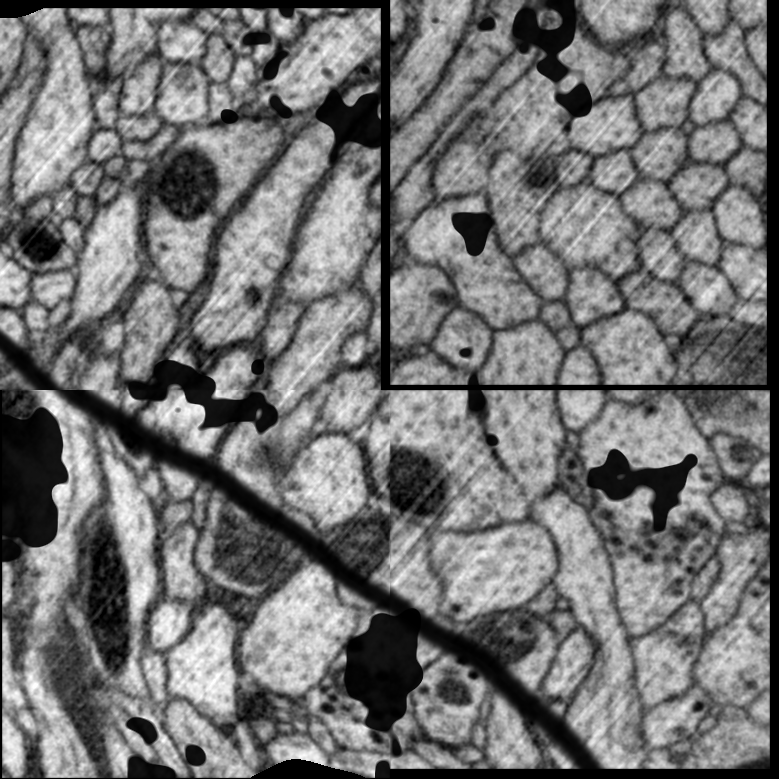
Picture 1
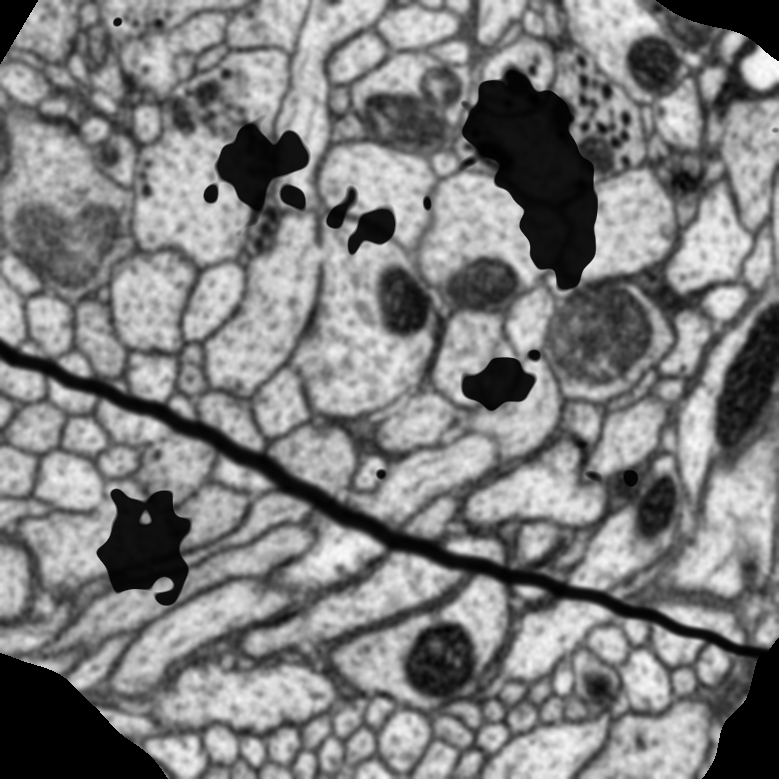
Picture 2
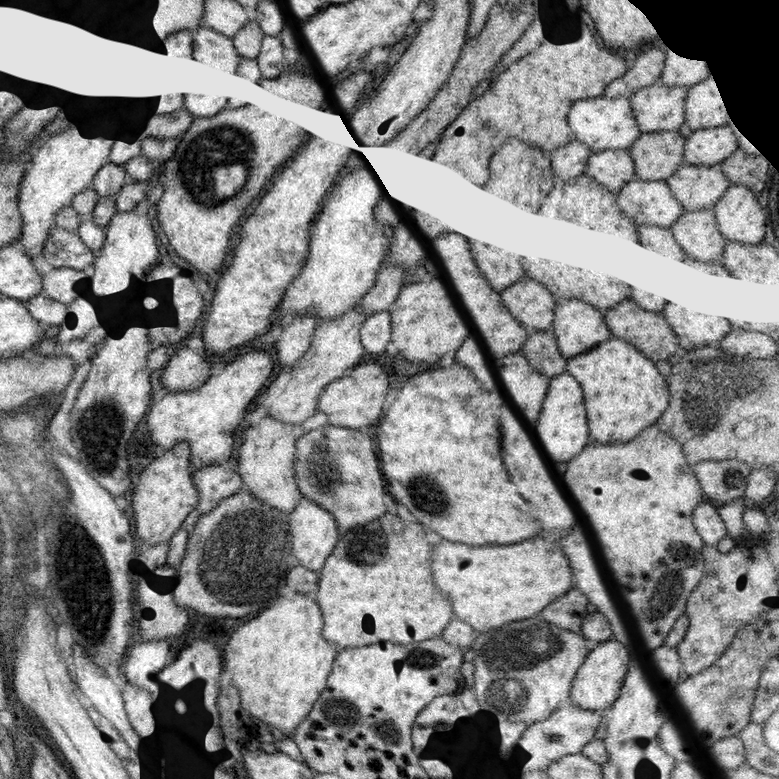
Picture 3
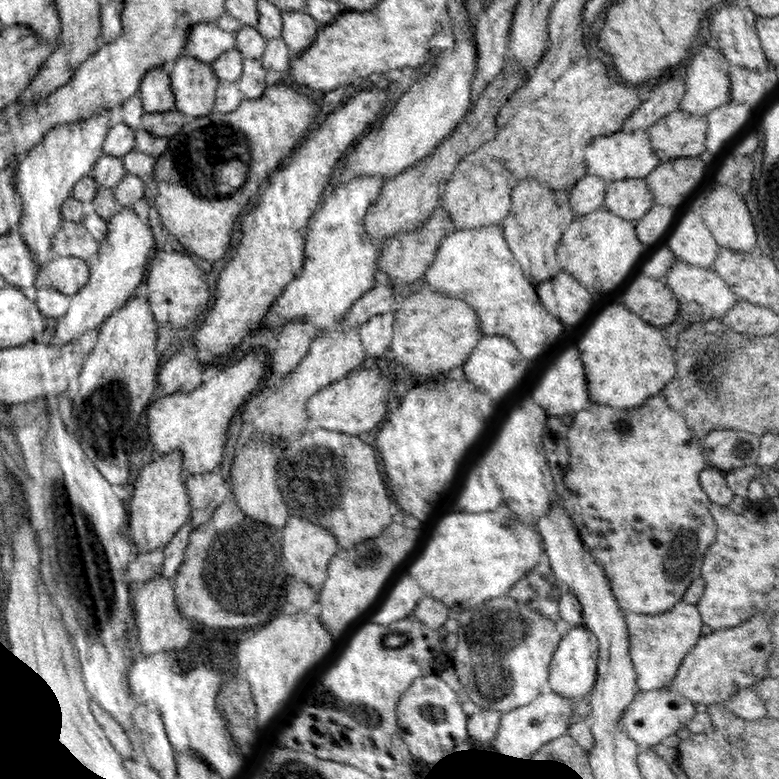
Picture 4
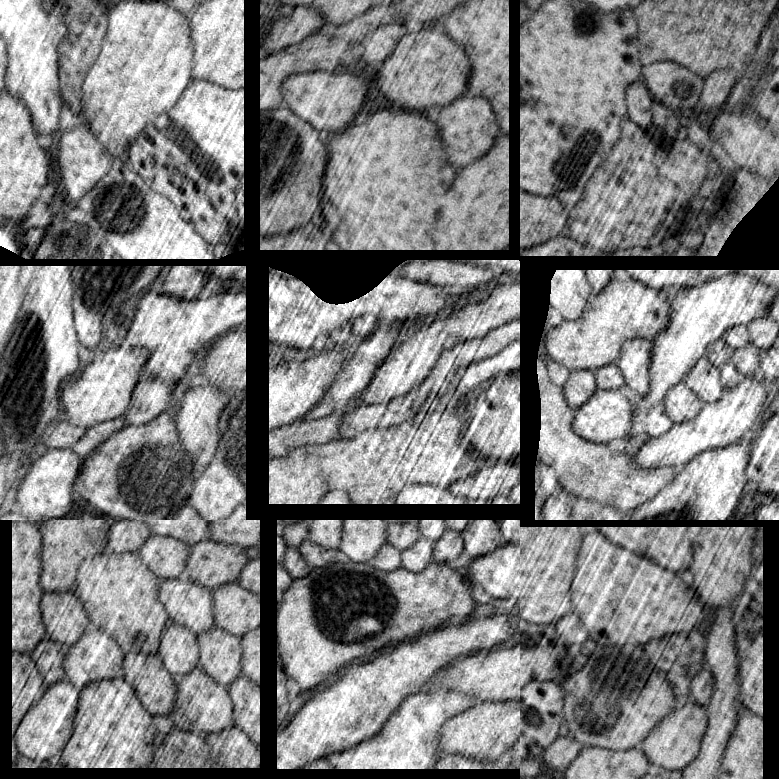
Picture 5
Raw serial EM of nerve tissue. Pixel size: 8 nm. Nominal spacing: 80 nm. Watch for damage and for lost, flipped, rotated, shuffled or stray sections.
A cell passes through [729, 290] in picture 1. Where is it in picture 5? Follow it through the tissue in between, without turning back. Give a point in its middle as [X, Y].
[204, 707]

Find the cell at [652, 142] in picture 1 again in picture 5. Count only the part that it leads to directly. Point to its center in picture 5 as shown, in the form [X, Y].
[211, 564]

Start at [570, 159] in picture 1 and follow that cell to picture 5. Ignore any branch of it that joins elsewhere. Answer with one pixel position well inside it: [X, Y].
[128, 536]

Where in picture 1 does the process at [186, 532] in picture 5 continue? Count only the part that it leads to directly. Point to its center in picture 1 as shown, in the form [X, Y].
[609, 125]

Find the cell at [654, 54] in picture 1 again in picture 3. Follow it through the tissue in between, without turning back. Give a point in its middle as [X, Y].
[649, 68]

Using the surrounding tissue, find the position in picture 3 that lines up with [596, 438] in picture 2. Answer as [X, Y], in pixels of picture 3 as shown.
[198, 471]

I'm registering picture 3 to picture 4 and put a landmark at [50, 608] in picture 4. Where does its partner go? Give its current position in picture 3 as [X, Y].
[44, 609]

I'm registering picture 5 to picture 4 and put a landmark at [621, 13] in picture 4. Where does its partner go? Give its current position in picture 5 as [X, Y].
[507, 384]

